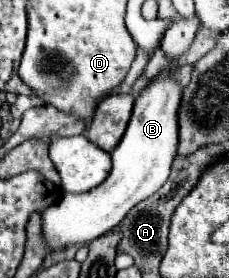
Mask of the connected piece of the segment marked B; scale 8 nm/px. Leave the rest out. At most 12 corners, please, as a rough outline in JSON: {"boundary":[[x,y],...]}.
{"boundary":[[198,19],[166,31],[168,67],[136,97],[108,179],[42,215],[48,253],[112,231],[168,179]]}

